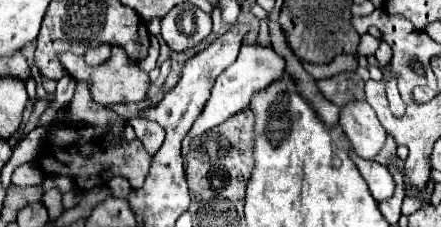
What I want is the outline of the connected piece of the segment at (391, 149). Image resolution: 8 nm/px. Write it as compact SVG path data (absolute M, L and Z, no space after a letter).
M387 135L387 142L383 146L381 152L375 157L375 162L387 165L395 164L399 168L401 174L405 174L405 162L397 156L397 144L391 135Z

